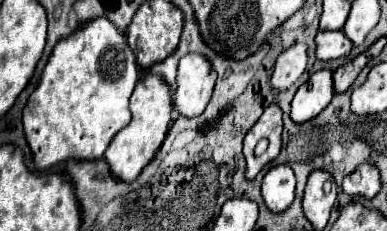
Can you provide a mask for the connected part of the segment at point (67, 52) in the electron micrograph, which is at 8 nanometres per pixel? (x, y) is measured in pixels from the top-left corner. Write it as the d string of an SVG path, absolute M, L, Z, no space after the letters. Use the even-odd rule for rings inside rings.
M94 18L82 24L76 32L68 38L62 38L42 72L38 88L30 94L24 106L24 134L28 146L34 154L34 164L38 170L46 170L52 164L64 160L98 160L104 156L110 140L130 124L130 96L140 78L136 56L126 42L126 36L108 20L108 18Z

